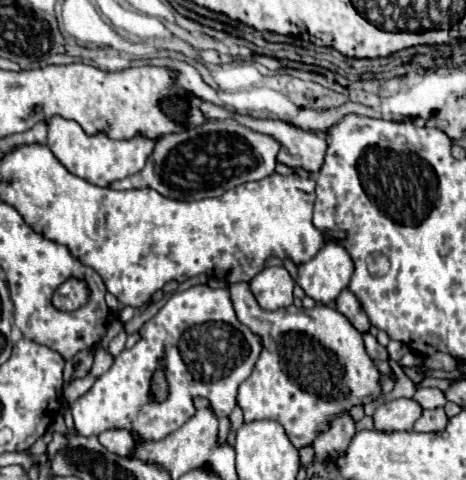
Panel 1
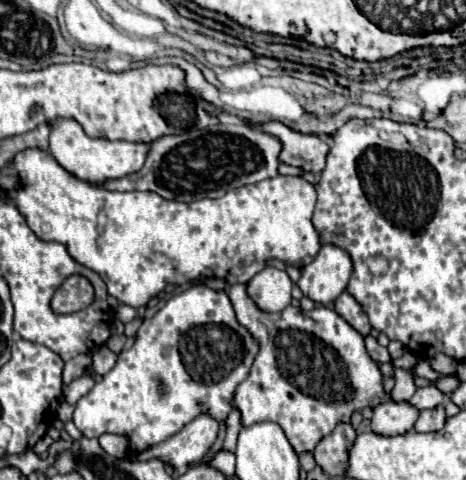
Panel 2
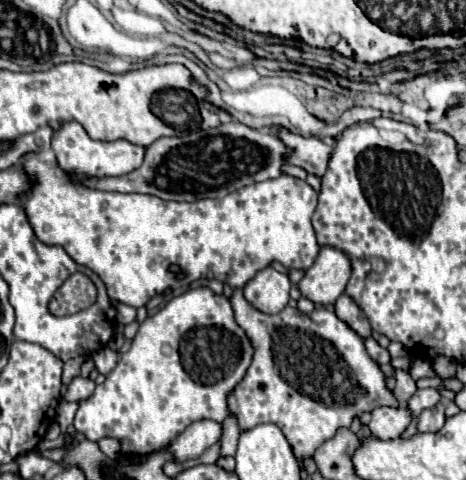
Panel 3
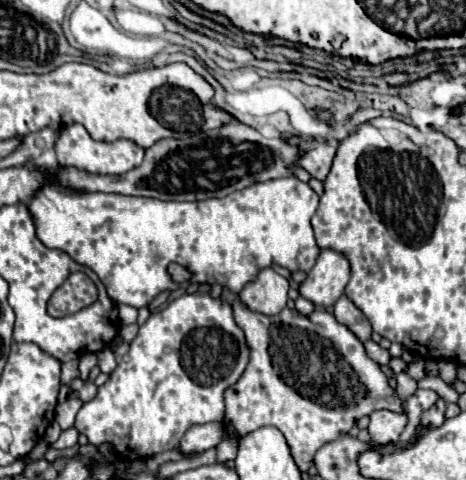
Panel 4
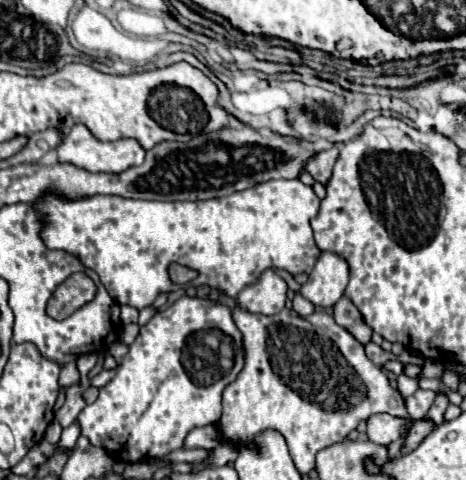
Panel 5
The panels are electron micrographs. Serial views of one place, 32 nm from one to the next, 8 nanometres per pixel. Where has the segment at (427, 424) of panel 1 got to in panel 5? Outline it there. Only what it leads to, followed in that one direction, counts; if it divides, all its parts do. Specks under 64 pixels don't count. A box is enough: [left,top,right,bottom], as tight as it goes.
[426,392,448,424]

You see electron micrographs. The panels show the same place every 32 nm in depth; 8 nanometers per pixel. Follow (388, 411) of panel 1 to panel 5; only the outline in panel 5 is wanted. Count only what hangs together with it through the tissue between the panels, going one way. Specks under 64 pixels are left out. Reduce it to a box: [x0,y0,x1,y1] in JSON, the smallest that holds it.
[366,414,404,446]

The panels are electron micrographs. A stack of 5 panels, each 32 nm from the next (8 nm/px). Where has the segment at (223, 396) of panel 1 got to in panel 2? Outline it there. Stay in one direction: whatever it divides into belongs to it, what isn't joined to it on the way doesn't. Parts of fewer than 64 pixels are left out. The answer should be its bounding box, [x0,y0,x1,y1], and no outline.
[74,284,258,454]

